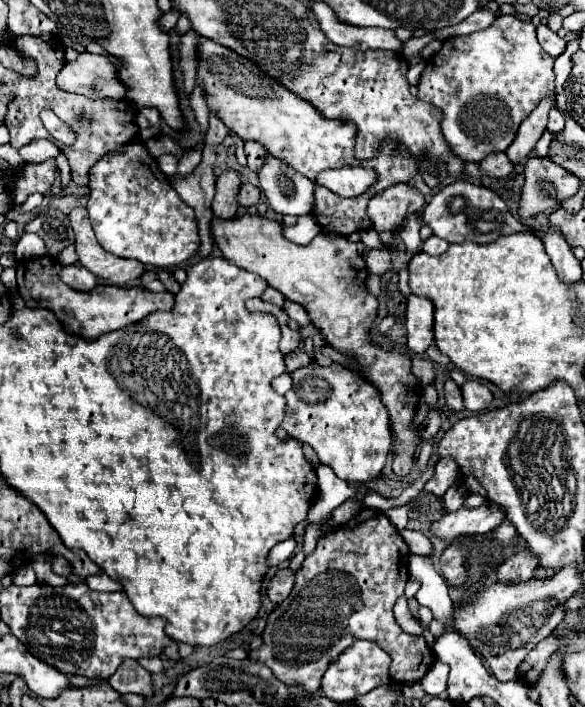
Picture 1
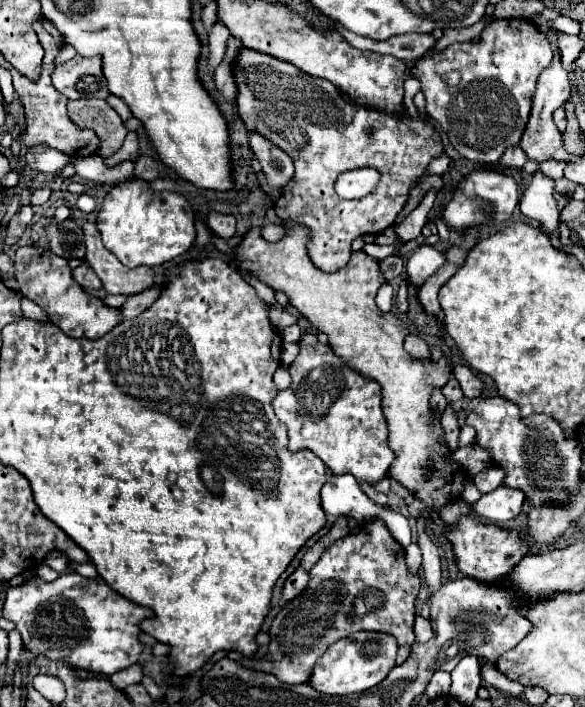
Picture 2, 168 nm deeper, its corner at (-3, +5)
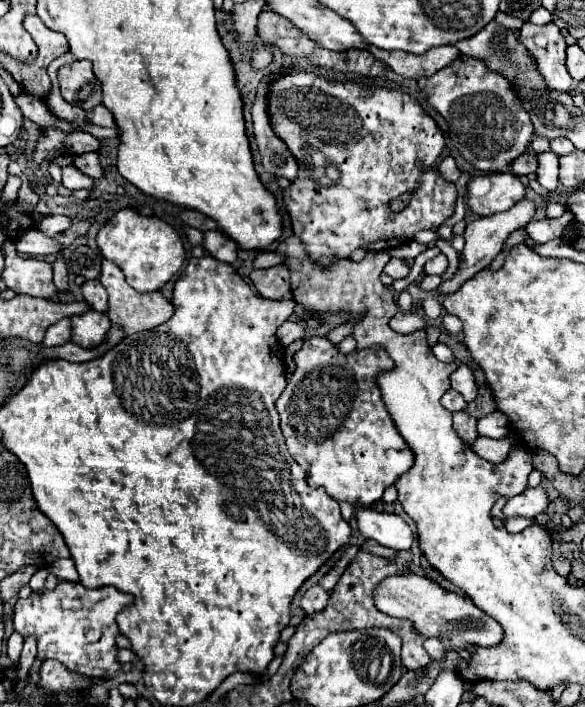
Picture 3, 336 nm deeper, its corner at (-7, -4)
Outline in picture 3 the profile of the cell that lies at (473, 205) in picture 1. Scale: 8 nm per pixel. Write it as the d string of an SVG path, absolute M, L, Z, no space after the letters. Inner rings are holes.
M490 174L490 190L484 196L468 196L468 206L480 218L510 210L524 198L524 186L514 174Z

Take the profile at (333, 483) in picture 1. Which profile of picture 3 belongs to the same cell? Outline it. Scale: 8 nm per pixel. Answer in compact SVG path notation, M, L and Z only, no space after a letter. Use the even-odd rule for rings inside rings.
M354 504L354 516L364 538L376 540L380 546L392 550L410 550L414 532L398 514L378 512L376 508Z

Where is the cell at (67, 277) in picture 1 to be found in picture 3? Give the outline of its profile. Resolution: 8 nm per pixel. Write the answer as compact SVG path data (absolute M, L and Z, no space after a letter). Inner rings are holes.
M86 280L82 284L82 294L84 300L98 312L106 312L108 308L108 294L104 290L104 286L98 280Z

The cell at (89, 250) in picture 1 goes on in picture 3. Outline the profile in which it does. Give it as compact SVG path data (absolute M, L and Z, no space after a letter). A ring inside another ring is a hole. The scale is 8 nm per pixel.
M102 260L102 270L100 270L98 280L104 284L104 288L108 292L108 312L106 314L114 324L124 328L126 336L140 332L140 330L152 330L154 326L166 322L172 316L172 304L164 298L164 294L160 290L154 290L154 292L132 290L132 286L128 286L124 274L110 260Z

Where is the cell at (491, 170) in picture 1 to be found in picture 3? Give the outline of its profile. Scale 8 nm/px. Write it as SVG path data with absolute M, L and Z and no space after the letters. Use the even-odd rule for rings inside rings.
M524 152L524 154L520 154L520 156L512 162L510 168L512 168L512 172L514 172L516 176L526 176L526 174L536 172L538 160L536 160L536 156L534 156L532 152Z

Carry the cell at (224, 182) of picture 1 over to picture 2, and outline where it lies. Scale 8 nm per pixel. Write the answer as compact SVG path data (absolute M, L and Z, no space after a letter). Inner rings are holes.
M210 213L208 219L208 229L220 237L220 239L232 239L234 233L236 233L236 219L232 215L218 215L218 213Z

